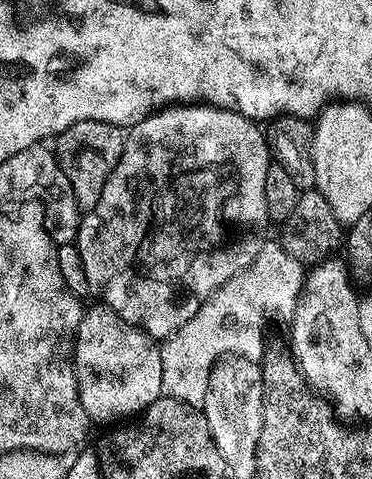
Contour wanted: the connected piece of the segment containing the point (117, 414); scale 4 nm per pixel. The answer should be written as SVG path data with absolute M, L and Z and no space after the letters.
M94 304L91 310L89 307L78 325L78 335L74 338L74 375L78 381L80 404L84 404L84 412L88 412L94 424L133 419L145 412L157 398L163 397L162 352L159 343L140 327L128 324L128 320L116 316L116 312L101 304Z

